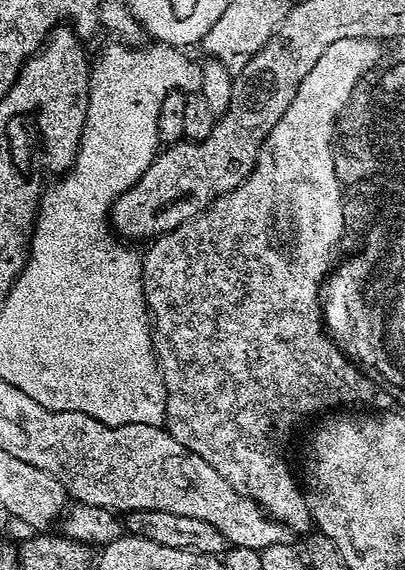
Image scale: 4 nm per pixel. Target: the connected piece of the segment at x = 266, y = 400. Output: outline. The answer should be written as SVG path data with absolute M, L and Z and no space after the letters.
M343 39L342 41L334 41L334 45L330 45L330 49L326 49L326 53L322 53L322 57L318 57L318 61L314 61L314 69L310 69L310 73L306 73L306 77L298 85L298 89L294 93L294 101L290 101L290 105L286 109L286 113L282 113L282 117L278 121L278 125L274 125L272 132L266 136L264 143L260 146L260 153L256 157L255 164L252 168L252 172L249 173L247 181L242 185L238 185L230 193L225 195L220 195L214 200L210 206L201 211L200 214L195 215L190 221L186 221L182 225L178 225L172 231L165 231L162 235L157 235L155 239L151 240L147 244L148 252L145 250L143 252L142 258L144 264L142 265L142 277L144 278L144 296L148 302L148 309L150 312L150 318L152 320L152 350L156 352L156 365L160 368L160 376L164 378L164 384L166 385L166 411L164 413L164 423L166 424L166 430L170 433L170 437L174 437L174 441L178 441L178 445L186 445L186 449L190 449L194 453L198 453L198 457L202 457L202 461L206 461L210 465L214 465L214 469L218 469L218 473L222 473L222 477L226 477L226 481L230 481L230 485L234 485L234 489L238 489L238 493L242 493L246 497L250 497L256 504L259 505L266 514L271 517L271 519L276 519L282 525L286 525L292 530L293 533L308 533L313 530L314 524L312 522L312 514L308 508L308 500L306 498L305 492L302 490L301 484L292 476L292 467L288 464L288 459L284 456L284 442L292 435L292 427L296 427L300 422L303 421L307 415L312 415L315 411L320 411L319 413L327 412L329 409L344 409L347 403L364 403L372 395L372 385L374 389L374 383L372 383L367 374L360 368L356 367L355 364L350 360L347 355L344 354L337 346L335 340L328 334L325 328L325 318L322 314L321 298L322 298L322 288L323 280L321 275L324 274L326 265L329 264L331 254L335 251L335 245L337 244L337 237L332 239L332 221L334 221L334 211L328 209L328 207L320 207L320 163L326 163L326 161L331 160L331 156L328 156L328 140L329 135L331 135L332 118L339 111L340 104L344 103L344 99L347 99L349 95L357 90L360 78L375 65L380 59L380 47L381 44L375 39Z

